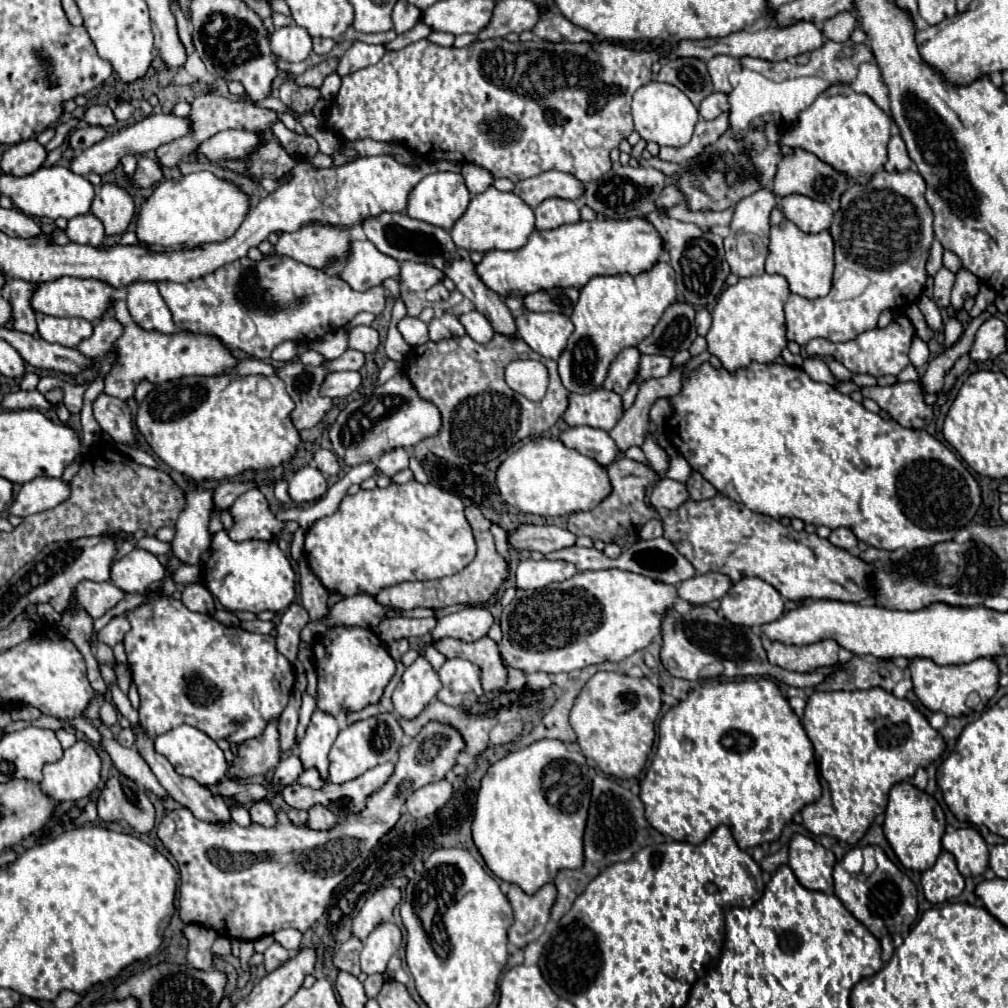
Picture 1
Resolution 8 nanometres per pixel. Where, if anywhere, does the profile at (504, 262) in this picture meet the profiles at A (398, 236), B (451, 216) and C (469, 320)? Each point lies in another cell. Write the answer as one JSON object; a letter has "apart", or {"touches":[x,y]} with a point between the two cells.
{"A":{"touches":[486,284]},"B":"apart","C":"apart"}

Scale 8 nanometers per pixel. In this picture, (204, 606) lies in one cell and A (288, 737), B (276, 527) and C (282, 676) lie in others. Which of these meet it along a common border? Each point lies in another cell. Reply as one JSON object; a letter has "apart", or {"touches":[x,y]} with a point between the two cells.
{"A":"apart","B":"apart","C":{"touches":[193,610]}}

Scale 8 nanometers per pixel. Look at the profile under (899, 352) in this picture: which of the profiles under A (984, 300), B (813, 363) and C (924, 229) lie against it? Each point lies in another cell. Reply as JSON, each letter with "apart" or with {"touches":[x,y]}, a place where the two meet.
{"A":"apart","B":{"touches":[816,355]},"C":{"touches":[840,342]}}

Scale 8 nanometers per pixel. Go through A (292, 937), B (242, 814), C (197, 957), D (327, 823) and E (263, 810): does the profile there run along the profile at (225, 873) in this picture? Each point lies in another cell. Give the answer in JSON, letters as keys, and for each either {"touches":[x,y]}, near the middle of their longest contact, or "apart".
{"A":{"touches":[289,928]},"B":{"touches":[240,825]},"C":{"touches":[205,926]},"D":{"touches":[322,830]},"E":{"touches":[267,826]}}

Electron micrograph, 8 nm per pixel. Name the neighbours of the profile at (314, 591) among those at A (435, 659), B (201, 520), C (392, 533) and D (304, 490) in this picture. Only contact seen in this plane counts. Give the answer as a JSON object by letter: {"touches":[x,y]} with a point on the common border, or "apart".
{"A":"apart","B":"apart","C":{"touches":[315,575]},"D":"apart"}

